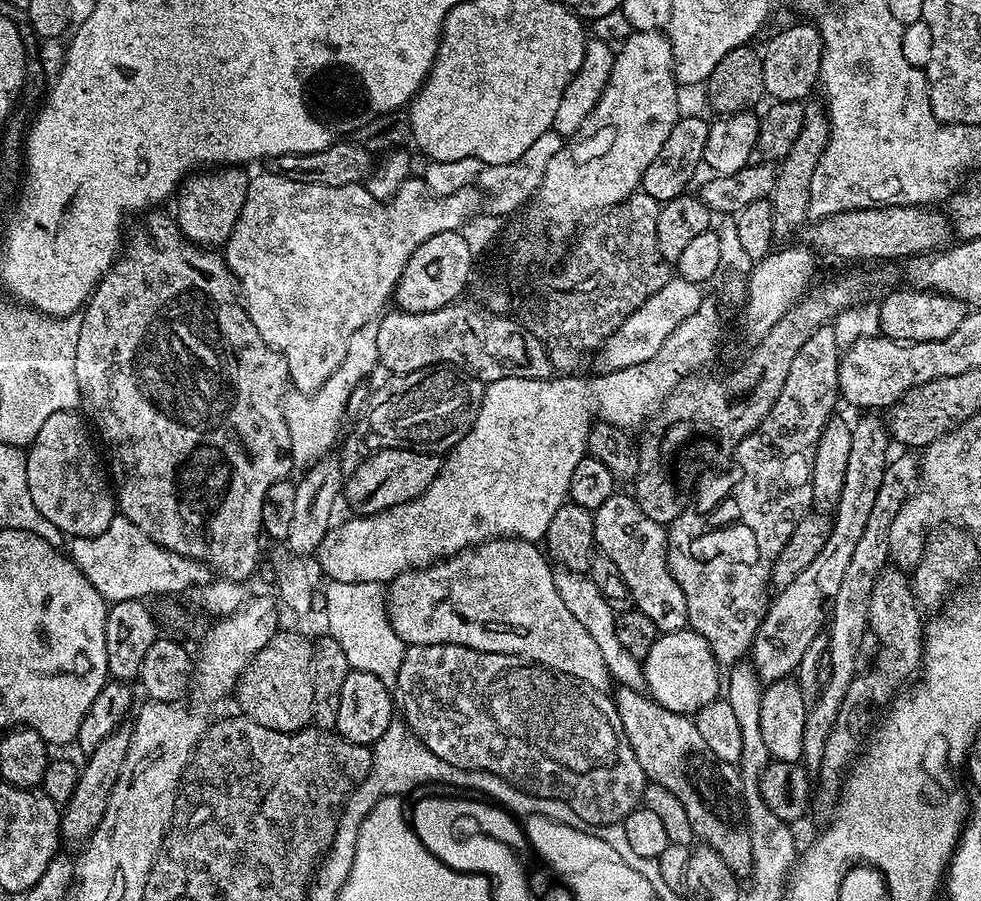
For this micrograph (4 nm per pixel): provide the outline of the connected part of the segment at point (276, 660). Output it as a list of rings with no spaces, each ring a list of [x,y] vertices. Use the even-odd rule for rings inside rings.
[[[277,631],[272,641],[260,651],[234,693],[234,699],[240,703],[239,711],[270,730],[302,732],[309,727],[314,714],[312,645],[313,641],[303,631]]]

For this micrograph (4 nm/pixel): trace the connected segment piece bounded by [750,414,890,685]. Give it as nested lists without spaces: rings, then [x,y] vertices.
[[[864,414],[860,421],[852,424],[850,458],[846,458],[846,478],[842,478],[842,490],[830,520],[826,546],[818,550],[818,558],[790,582],[790,586],[779,589],[771,597],[756,637],[750,649],[750,663],[756,676],[765,685],[789,679],[802,662],[802,654],[816,636],[825,631],[830,609],[842,583],[842,577],[850,566],[850,557],[858,546],[858,538],[866,530],[870,510],[878,498],[878,486],[882,486],[882,474],[888,469],[890,453],[888,425],[879,415]]]

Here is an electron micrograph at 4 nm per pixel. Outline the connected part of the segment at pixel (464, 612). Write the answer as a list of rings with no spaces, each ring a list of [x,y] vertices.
[[[485,540],[482,544],[464,548],[425,567],[398,574],[386,588],[388,620],[398,638],[405,645],[461,644],[474,650],[514,656],[539,664],[542,668],[551,668],[553,672],[572,676],[594,690],[607,693],[614,682],[608,673],[606,658],[602,658],[598,642],[586,634],[582,622],[578,622],[578,618],[566,610],[566,602],[562,602],[562,596],[558,594],[553,565],[549,557],[536,548],[539,547],[530,540]]]

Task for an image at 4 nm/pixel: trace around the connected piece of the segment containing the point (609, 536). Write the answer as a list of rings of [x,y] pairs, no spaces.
[[[613,494],[602,502],[602,506],[594,509],[595,547],[614,566],[618,566],[618,574],[622,574],[622,582],[626,582],[631,603],[650,622],[654,622],[657,633],[677,632],[688,627],[686,614],[686,594],[682,594],[682,586],[674,582],[674,574],[668,569],[668,533],[665,525],[654,522],[654,518],[646,518],[631,495]]]

